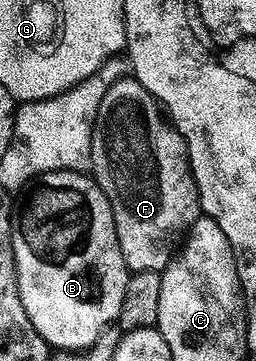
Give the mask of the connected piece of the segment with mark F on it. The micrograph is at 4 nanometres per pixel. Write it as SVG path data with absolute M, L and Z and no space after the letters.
M129 75L115 81L102 95L102 103L92 124L91 176L95 177L107 195L114 211L114 227L122 259L132 272L154 271L160 273L171 263L182 238L201 216L200 192L188 161L188 142L178 132L171 120L166 119L156 98Z

